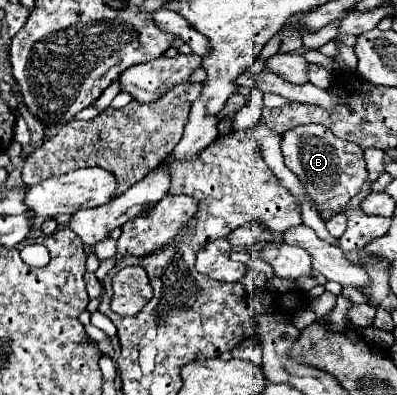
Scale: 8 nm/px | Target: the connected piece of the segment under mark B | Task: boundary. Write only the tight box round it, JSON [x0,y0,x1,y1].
[282,124,368,220]

